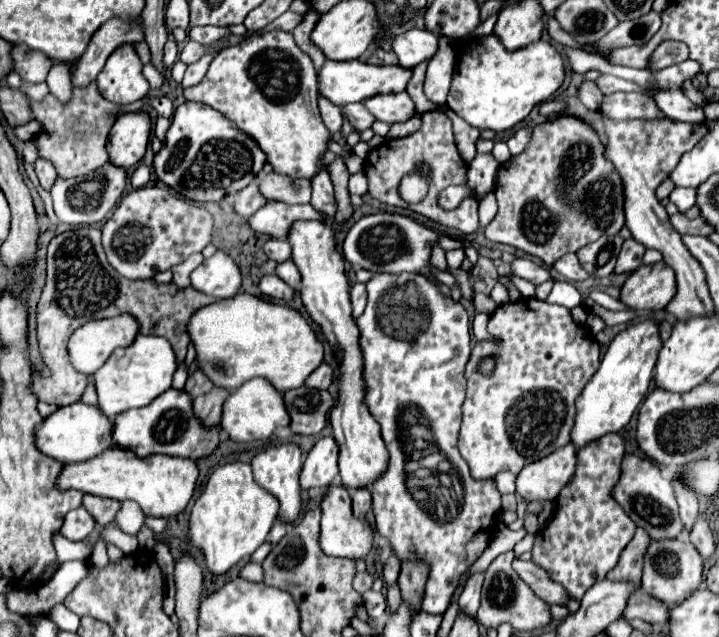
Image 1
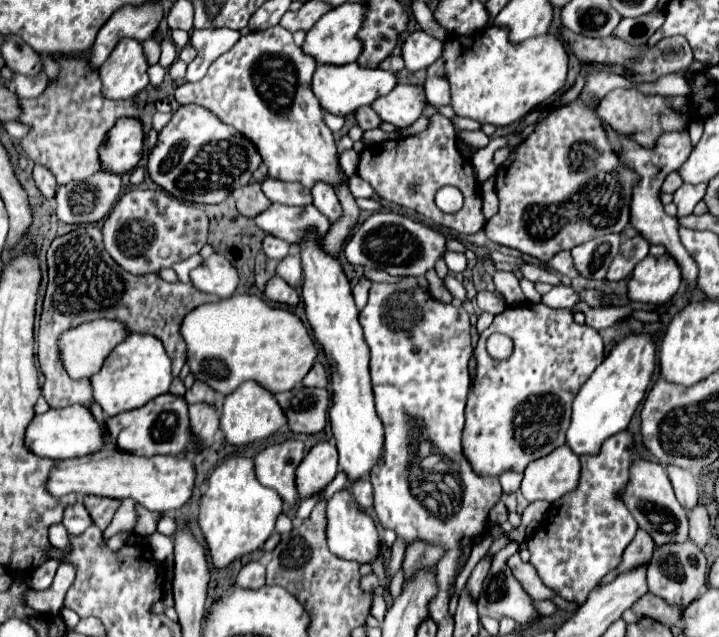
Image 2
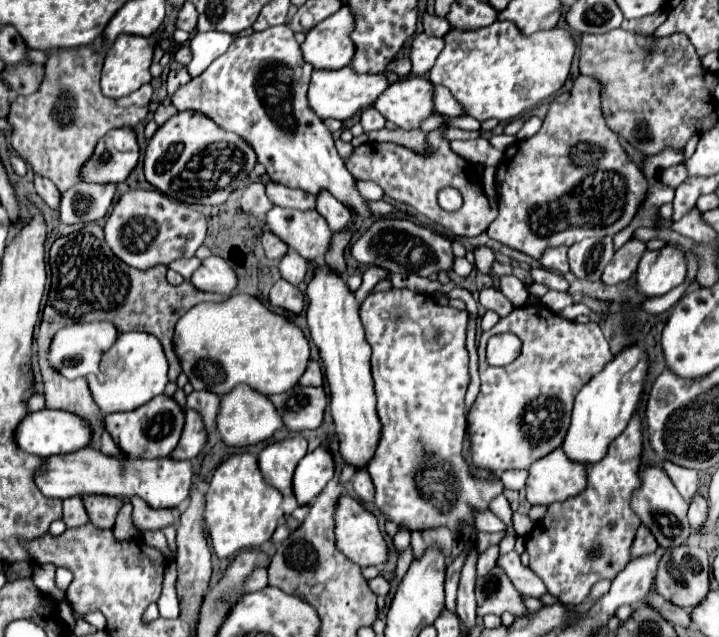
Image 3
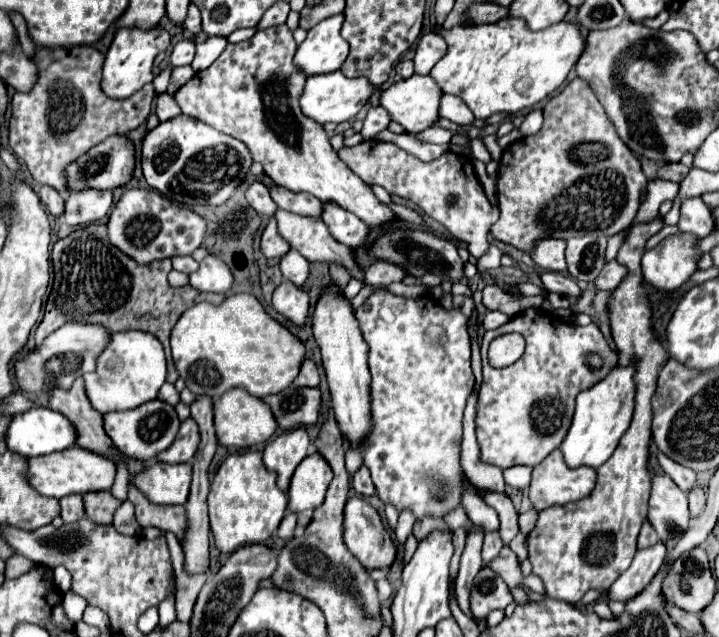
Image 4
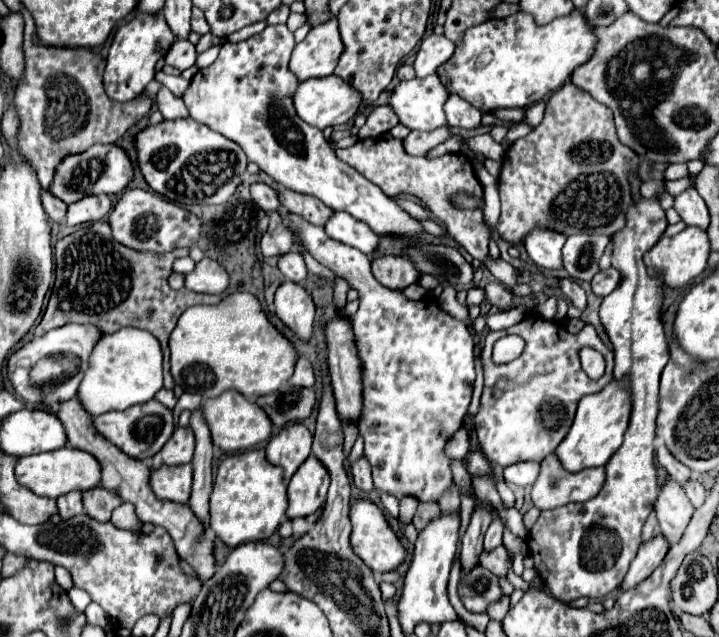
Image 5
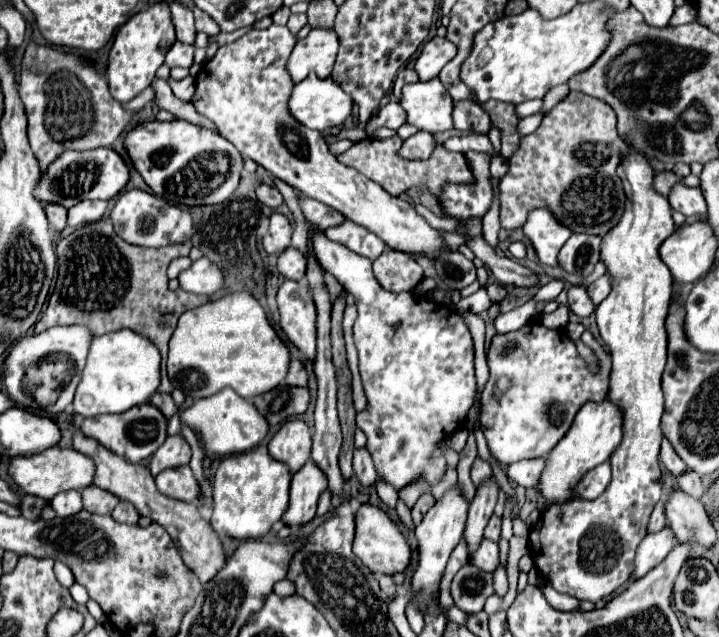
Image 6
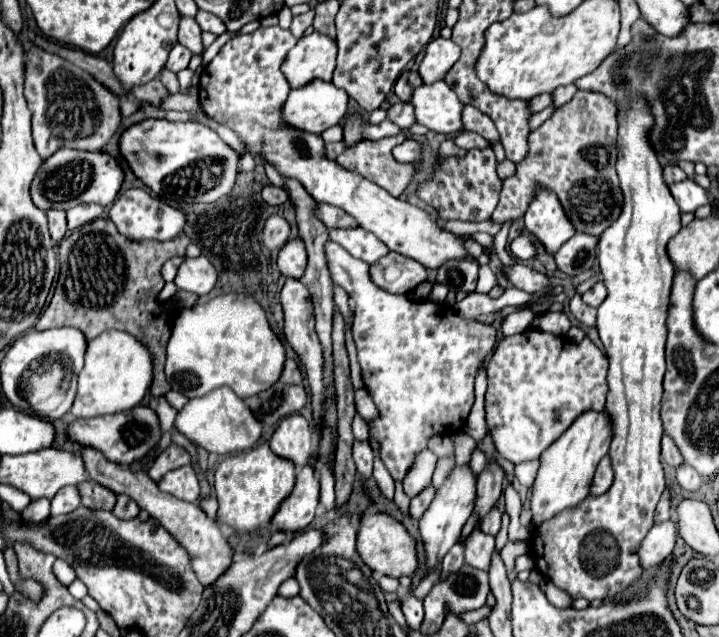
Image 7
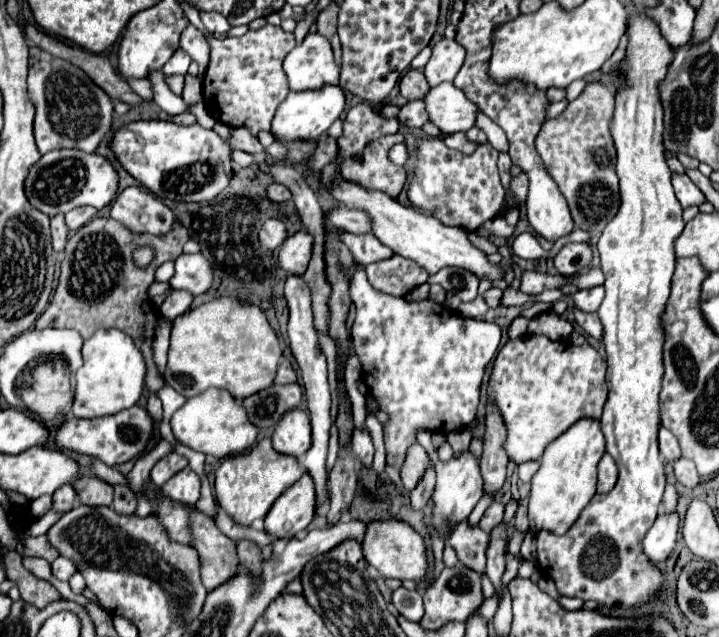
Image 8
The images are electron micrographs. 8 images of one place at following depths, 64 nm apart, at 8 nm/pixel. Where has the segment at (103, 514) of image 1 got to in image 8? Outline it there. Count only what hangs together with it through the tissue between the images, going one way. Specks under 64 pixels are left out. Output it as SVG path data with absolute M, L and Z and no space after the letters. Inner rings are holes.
M80 476L74 484L74 490L82 504L86 506L110 506L114 488L100 480L98 476Z

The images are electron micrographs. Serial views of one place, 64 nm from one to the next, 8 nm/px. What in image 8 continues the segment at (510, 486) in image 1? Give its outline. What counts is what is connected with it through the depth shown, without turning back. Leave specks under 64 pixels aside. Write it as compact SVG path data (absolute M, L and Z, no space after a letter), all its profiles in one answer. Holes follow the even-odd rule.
M524 462L524 464L518 466L518 478L520 478L522 482L530 482L538 468L540 468L540 462Z

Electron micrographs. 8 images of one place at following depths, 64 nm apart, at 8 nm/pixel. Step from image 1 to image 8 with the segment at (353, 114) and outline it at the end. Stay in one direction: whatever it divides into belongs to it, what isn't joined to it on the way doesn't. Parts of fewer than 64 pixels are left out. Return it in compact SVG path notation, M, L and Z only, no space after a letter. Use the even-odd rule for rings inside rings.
M412 100L406 106L402 106L398 120L408 128L422 128L426 122L430 122L428 112L424 112L424 100Z

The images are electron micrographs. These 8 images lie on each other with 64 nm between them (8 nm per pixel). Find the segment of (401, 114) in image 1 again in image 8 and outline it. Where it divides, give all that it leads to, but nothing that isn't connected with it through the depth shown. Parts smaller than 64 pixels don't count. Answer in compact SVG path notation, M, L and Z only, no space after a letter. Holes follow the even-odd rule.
M452 82L432 88L424 102L432 124L436 124L444 134L470 130L480 114L480 108L476 108L476 104L472 104L472 100L468 100Z

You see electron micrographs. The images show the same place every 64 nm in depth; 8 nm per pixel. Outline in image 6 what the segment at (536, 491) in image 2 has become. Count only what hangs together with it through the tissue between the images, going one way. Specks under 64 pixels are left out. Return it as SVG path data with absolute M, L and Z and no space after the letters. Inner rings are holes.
M604 462L600 466L596 466L594 470L590 470L580 484L576 486L576 496L578 498L598 498L610 484L610 462Z

